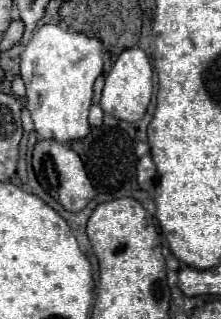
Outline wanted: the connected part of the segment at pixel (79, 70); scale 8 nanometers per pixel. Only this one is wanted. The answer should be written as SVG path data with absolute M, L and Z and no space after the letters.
M43 24L33 34L21 54L21 78L27 88L27 110L41 138L67 144L89 134L87 114L93 98L93 82L101 70L103 46L99 40L71 32L59 24Z

